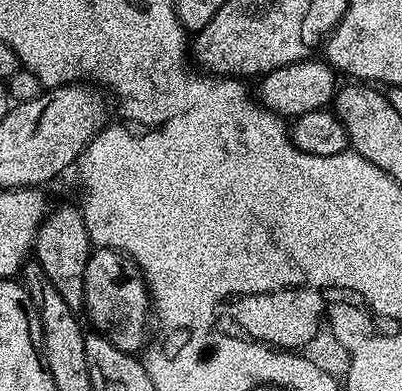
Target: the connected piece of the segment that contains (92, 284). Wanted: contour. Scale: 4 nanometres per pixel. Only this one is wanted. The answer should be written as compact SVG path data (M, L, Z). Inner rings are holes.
M94 248L90 253L88 258L88 266L84 266L84 302L86 303L84 309L84 316L87 321L88 319L94 323L93 331L95 333L101 334L108 338L108 342L112 342L112 346L116 346L120 350L131 354L138 354L145 349L148 343L148 335L146 336L146 331L149 330L150 324L152 328L152 305L150 302L150 291L146 289L146 280L142 276L142 272L134 264L133 260L129 256L125 256L124 253L116 251L114 248Z

